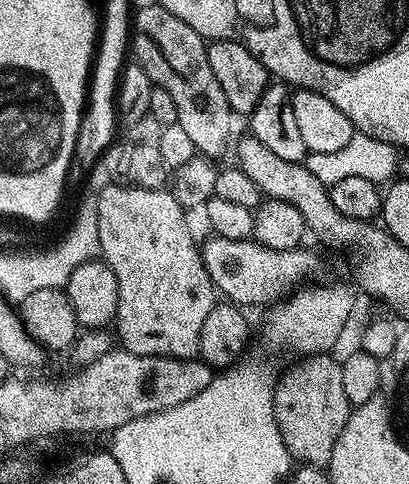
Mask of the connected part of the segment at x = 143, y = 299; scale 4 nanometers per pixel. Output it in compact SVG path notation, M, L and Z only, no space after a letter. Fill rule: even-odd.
M107 183L95 201L102 260L117 275L119 306L115 312L122 348L150 357L195 357L201 327L217 303L211 270L203 265L200 246L191 238L188 214L166 188L142 189L136 185Z

